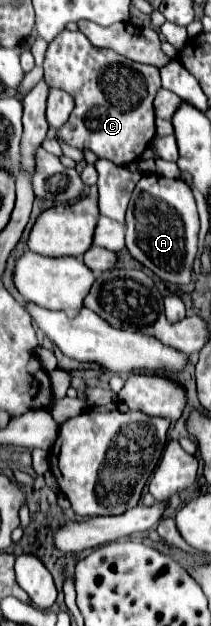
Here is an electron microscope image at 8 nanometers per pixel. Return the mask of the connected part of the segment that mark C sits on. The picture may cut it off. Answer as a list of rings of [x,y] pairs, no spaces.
[[[67,29],[49,43],[43,67],[47,85],[63,89],[75,99],[73,115],[57,131],[59,137],[71,147],[87,147],[121,167],[143,155],[155,137],[153,99],[161,89],[157,67],[129,61],[111,49],[97,49],[81,31]]]

